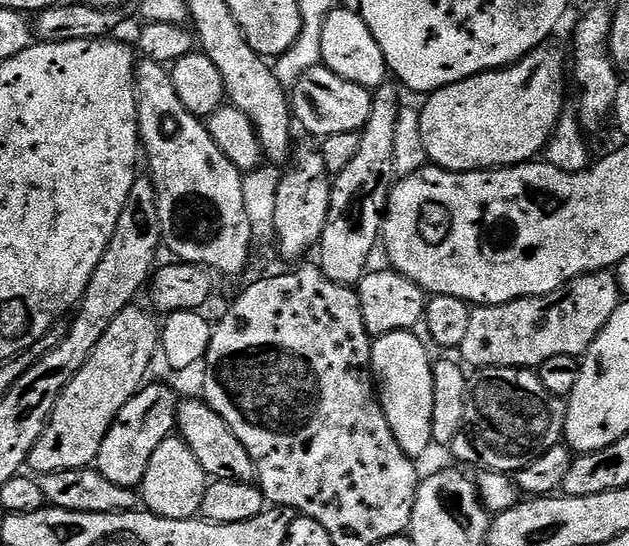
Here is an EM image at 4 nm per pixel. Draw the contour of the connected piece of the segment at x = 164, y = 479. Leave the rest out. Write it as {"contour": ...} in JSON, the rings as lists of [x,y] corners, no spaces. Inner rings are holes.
{"contour":[[[182,437],[166,439],[157,445],[153,457],[149,457],[149,469],[145,469],[141,484],[142,506],[166,519],[196,518],[201,509],[201,501],[205,501],[208,482],[209,477],[201,461],[197,461],[191,446]]]}

